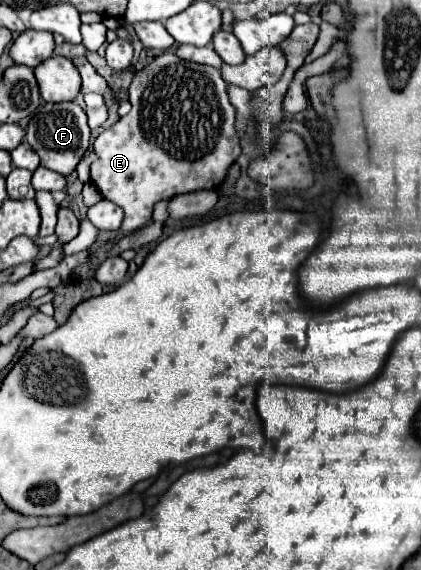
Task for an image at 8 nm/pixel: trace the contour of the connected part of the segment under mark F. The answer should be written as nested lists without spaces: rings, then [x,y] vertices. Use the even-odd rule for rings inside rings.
[[[47,102],[31,118],[25,140],[39,154],[41,166],[55,170],[63,176],[69,176],[81,162],[83,154],[87,152],[89,136],[91,136],[91,130],[87,126],[87,116],[81,110],[81,106],[77,106],[75,102],[57,102],[57,104]]]

